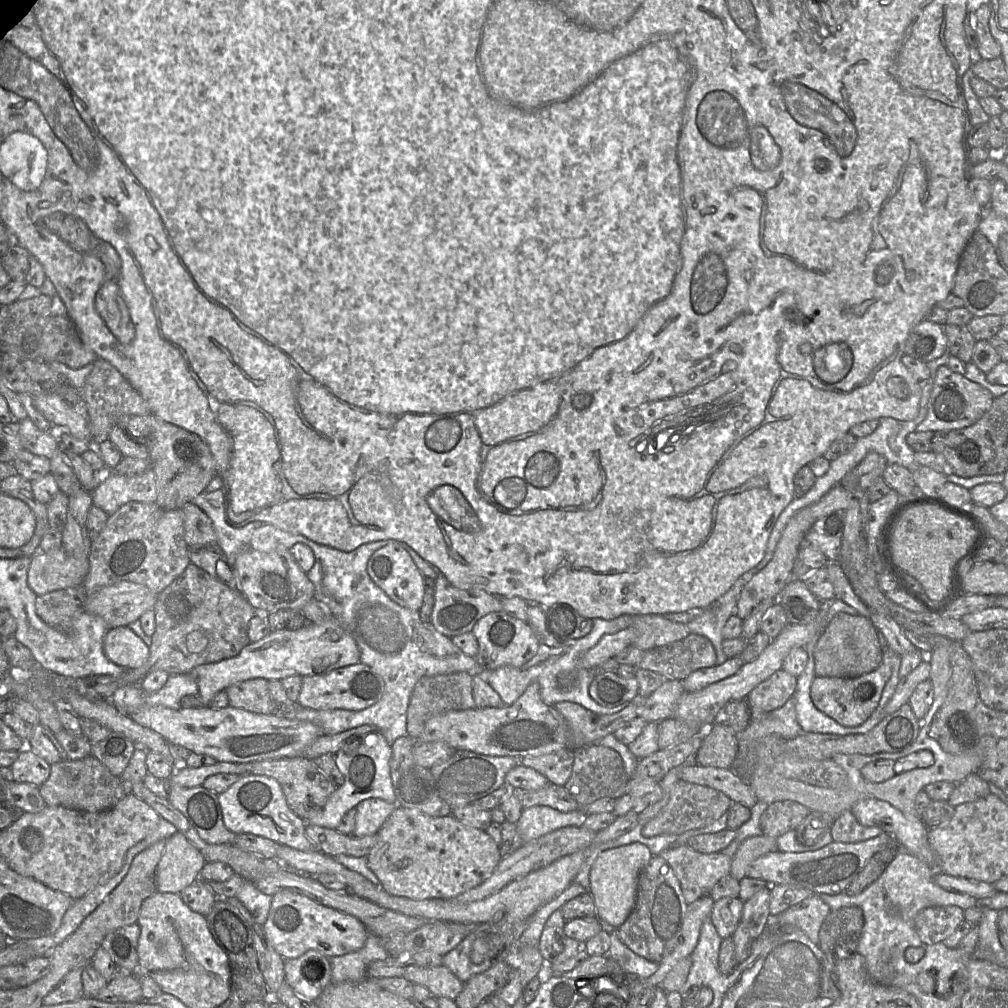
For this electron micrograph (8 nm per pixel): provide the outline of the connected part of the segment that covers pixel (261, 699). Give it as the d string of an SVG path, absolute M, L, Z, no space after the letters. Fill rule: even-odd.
M254 678L238 682L225 689L229 705L258 714L275 714L268 680Z

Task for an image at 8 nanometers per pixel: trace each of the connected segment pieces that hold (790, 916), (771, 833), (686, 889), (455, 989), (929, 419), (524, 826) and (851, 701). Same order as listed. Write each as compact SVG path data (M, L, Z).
M812 894L776 915L770 914L761 935L800 930L811 942L819 946L818 933L821 924L831 911L817 894Z
M792 800L770 803L760 818L762 835L776 839L795 830L809 813L807 807Z
M683 845L662 851L663 858L679 880L687 904L710 895L714 885L730 874L732 857L716 853L702 853Z
M443 964L436 967L409 965L403 977L414 984L425 986L436 999L446 997L455 1000L465 985Z
M947 365L941 366L934 375L926 418L916 427L915 431L936 433L971 426L990 409L993 400L994 397L988 389L970 381L964 375L951 371Z
M542 805L523 809L516 822L512 851L546 833L569 826L582 826L585 816L582 808L570 812Z
M883 660L881 665L872 672L855 678L815 677L810 690L814 706L845 727L859 726L867 721L878 708L884 687L892 675L889 660Z

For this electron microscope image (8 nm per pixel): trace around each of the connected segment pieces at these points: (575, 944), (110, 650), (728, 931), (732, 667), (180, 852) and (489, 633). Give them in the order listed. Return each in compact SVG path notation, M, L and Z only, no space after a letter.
M556 910L544 925L538 948L550 964L563 962L575 956L583 947L583 943L566 936L565 923L561 910Z
M128 626L114 627L104 637L103 649L106 657L124 668L137 668L149 657L146 643Z
M723 897L714 901L711 921L722 939L734 934L741 919L744 902L739 897Z
M740 657L729 658L723 664L702 668L681 680L685 693L699 691L711 684L735 675L743 666Z
M176 831L166 846L155 872L156 891L180 894L199 879L206 861L186 836Z
M502 611L491 612L483 616L477 621L471 632L478 643L475 659L482 668L488 670L501 666L520 668L535 656L540 645L538 638L526 621Z

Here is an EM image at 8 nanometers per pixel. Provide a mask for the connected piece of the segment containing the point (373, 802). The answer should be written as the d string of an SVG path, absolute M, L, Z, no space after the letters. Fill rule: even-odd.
M379 798L363 800L356 806L356 823L352 836L375 835L397 807Z

